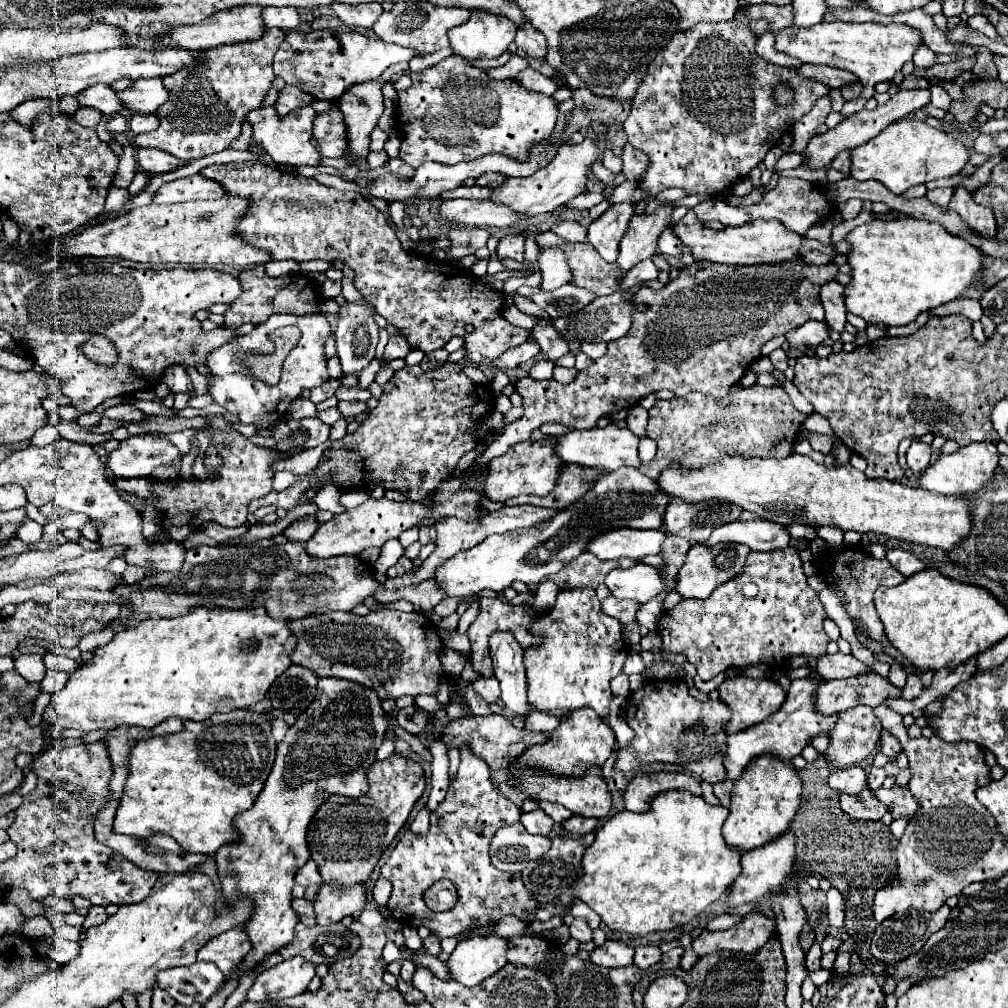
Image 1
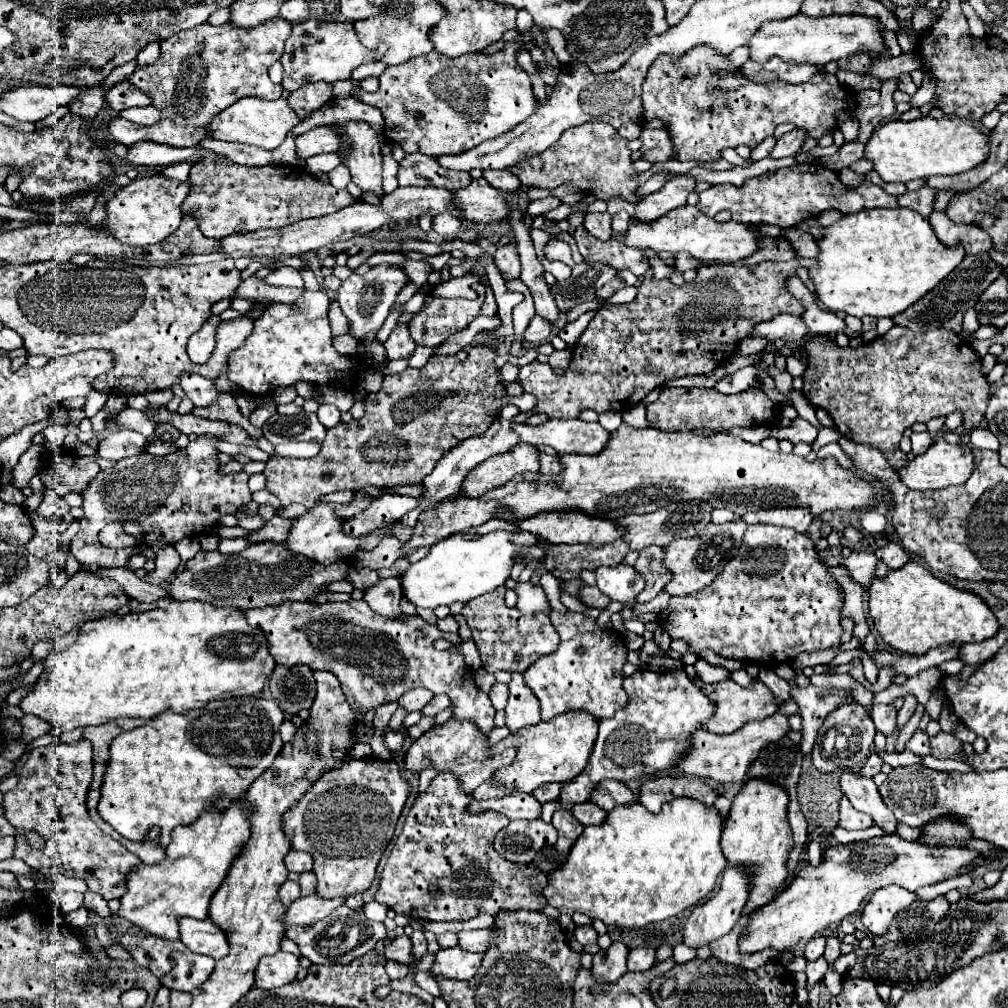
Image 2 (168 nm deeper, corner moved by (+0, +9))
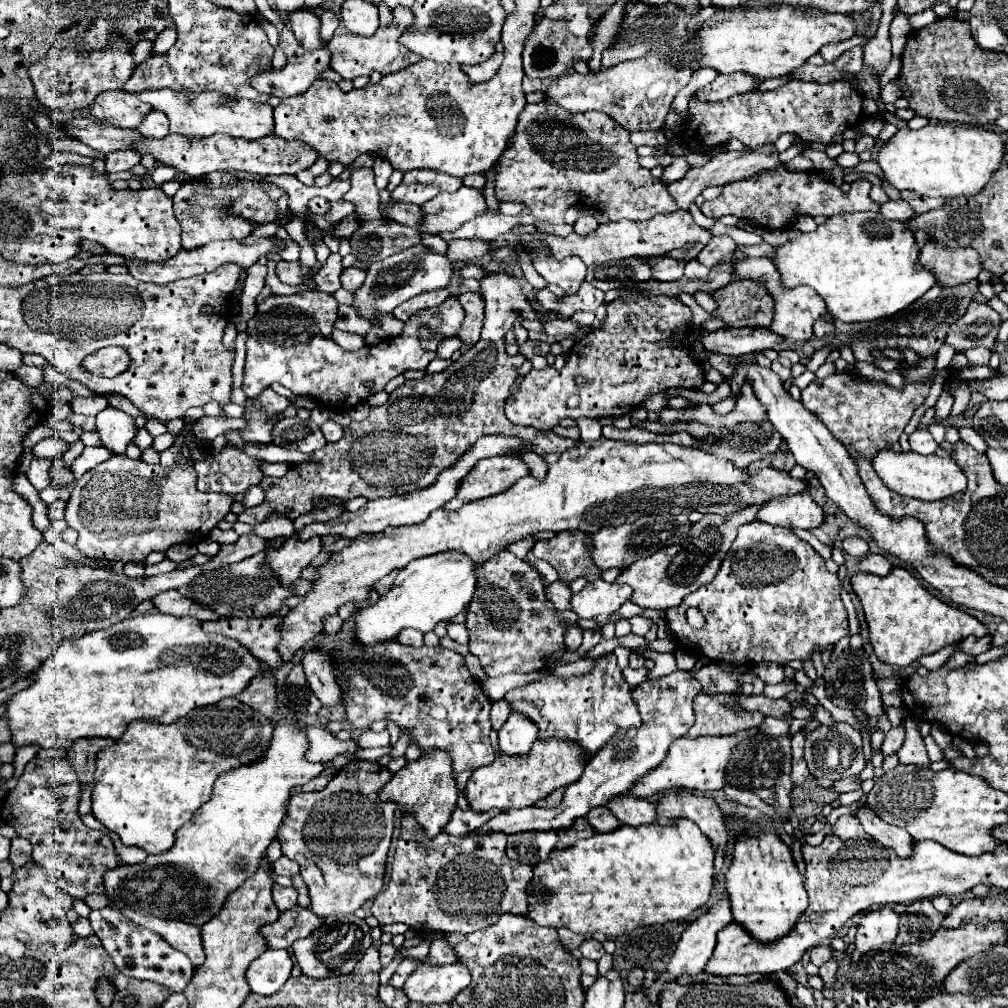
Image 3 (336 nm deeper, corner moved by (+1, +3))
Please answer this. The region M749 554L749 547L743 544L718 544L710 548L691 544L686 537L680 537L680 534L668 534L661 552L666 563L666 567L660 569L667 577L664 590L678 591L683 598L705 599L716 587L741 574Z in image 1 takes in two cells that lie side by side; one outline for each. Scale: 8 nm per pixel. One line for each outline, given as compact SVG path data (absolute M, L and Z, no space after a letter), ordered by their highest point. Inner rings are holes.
M668 534L665 538L664 548L661 556L666 563L664 569L660 571L667 577L667 582L664 590L674 590L676 586L678 571L685 562L687 552L692 544L686 537L680 537L680 534Z
M692 544L687 552L685 562L678 571L674 590L678 591L683 598L705 599L716 587L741 574L749 554L749 547L743 544L718 544L714 548Z

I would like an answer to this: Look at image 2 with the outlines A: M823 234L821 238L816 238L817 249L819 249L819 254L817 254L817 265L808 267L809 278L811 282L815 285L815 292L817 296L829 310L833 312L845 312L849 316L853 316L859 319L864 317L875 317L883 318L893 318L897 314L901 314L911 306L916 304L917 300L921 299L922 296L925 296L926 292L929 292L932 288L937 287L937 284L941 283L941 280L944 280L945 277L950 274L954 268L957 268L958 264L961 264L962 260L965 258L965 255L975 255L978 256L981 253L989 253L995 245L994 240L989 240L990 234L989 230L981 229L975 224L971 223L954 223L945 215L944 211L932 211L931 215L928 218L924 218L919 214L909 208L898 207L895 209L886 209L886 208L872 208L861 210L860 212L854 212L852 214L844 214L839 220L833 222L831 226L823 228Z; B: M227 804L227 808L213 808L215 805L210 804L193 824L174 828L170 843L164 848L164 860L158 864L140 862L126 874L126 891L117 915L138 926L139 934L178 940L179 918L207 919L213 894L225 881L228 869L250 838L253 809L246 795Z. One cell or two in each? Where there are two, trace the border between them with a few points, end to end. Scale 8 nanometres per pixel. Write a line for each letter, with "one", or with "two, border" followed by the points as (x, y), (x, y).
A: two, border (928, 218), (927, 220), (933, 233), (942, 243), (951, 247), (960, 246), (966, 254)
B: one

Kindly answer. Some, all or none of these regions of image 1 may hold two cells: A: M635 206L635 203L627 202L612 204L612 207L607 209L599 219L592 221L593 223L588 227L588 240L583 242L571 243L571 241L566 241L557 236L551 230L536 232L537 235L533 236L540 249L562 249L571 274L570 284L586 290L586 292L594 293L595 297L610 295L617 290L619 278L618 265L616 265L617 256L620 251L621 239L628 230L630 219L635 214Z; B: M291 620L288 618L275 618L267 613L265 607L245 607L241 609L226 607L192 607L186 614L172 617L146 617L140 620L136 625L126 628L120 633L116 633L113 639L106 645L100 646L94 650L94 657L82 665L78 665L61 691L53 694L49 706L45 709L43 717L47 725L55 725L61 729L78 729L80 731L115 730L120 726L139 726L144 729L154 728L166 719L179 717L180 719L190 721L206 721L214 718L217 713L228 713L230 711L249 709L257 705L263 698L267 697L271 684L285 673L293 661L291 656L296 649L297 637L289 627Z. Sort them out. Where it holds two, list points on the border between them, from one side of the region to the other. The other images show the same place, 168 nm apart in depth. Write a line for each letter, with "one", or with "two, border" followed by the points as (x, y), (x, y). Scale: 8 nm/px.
A: two, border (589, 240), (595, 251), (606, 262), (615, 263)
B: one

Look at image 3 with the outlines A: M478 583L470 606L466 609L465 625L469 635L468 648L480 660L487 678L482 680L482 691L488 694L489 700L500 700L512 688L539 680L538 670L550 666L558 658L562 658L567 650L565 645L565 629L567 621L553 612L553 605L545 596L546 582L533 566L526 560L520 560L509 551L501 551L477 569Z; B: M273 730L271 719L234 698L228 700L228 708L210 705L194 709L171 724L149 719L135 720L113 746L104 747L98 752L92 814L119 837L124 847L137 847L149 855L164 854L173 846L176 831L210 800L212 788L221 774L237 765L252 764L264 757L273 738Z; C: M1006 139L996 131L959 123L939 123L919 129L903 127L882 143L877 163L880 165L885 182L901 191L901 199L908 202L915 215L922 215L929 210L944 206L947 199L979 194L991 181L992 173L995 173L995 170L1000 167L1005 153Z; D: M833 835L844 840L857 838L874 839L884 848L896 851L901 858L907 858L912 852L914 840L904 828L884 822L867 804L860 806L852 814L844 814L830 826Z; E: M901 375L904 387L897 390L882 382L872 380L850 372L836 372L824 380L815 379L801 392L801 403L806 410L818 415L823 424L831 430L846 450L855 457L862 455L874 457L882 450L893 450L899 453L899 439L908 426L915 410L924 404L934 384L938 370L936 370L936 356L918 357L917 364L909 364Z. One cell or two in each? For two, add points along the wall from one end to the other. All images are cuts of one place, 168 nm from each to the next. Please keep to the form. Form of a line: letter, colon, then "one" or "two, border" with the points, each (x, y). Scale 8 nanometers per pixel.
A: two, border (537, 671), (529, 673), (511, 672), (488, 677)
B: one
C: two, border (901, 191), (912, 189), (924, 196), (947, 198)
D: two, border (853, 816), (862, 827), (871, 838)
E: one

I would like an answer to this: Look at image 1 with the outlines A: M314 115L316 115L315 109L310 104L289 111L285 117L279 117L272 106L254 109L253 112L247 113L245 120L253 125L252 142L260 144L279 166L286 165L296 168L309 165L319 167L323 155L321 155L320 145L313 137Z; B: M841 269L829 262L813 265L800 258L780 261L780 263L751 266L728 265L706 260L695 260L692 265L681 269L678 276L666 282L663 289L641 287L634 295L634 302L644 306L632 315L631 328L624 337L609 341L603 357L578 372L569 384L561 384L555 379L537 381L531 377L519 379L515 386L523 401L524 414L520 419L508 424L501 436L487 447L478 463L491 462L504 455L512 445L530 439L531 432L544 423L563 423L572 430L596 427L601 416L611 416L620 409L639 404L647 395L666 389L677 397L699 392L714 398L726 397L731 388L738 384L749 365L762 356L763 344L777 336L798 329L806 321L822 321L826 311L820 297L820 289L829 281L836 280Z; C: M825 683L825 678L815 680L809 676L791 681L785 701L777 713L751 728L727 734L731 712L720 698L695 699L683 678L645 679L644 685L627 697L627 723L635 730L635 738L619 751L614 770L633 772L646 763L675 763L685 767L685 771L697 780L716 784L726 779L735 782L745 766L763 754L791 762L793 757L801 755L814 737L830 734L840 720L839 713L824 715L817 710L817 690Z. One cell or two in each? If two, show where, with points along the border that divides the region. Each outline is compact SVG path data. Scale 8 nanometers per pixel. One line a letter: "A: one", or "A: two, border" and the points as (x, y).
A: one
B: one
C: two, border (729, 734), (723, 762), (726, 778)

